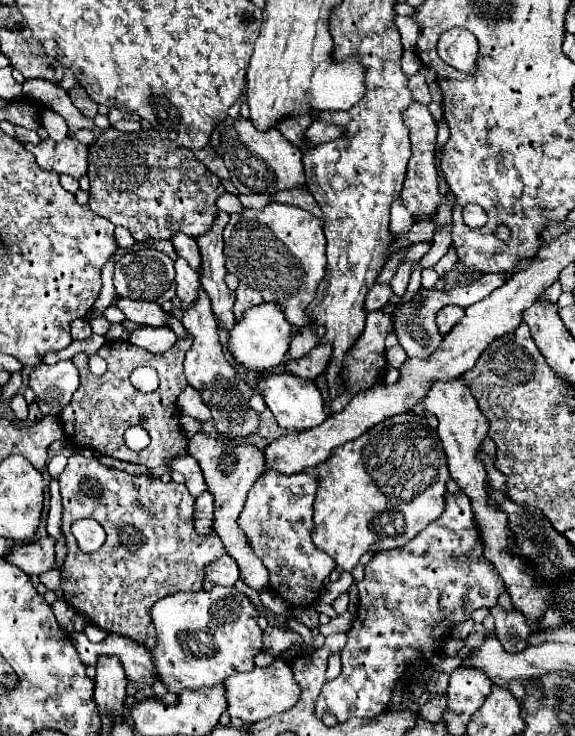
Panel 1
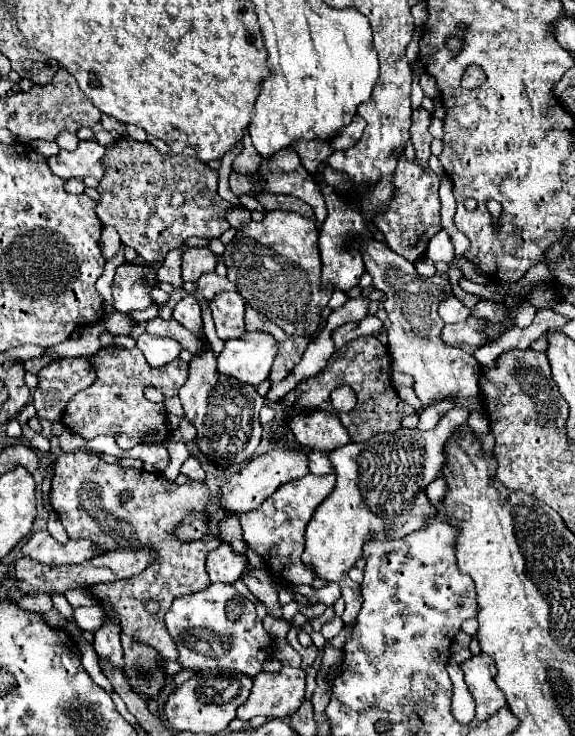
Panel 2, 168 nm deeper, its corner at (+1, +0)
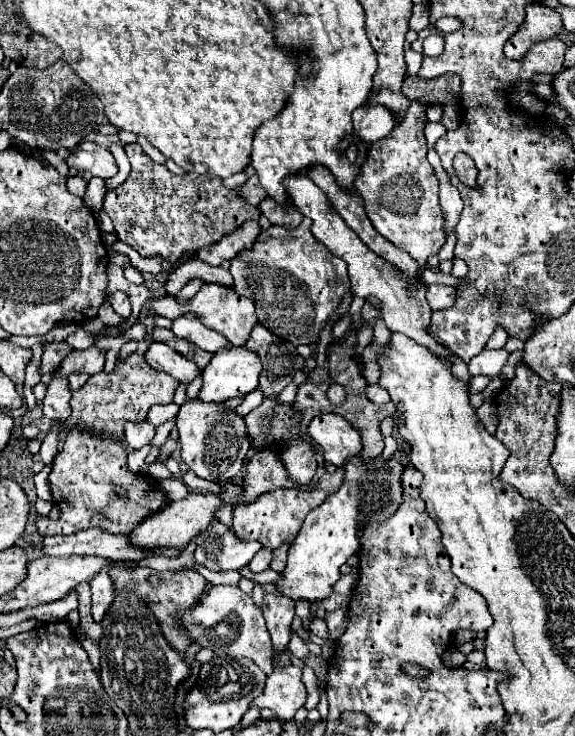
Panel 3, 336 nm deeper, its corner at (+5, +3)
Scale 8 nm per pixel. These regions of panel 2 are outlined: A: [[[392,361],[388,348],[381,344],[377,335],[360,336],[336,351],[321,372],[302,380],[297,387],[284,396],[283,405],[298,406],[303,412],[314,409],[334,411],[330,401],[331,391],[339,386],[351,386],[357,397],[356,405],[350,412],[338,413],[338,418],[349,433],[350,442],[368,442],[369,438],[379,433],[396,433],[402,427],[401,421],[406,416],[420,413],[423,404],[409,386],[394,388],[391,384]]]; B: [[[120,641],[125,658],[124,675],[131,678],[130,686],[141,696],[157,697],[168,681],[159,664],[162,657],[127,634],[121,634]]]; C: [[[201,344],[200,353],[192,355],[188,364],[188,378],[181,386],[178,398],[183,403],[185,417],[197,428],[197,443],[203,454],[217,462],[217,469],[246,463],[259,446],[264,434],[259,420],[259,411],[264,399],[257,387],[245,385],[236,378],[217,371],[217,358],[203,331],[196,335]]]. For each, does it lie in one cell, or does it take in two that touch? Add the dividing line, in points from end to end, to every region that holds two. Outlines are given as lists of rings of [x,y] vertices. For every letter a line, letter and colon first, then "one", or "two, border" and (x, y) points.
A: two, border (396, 389), (396, 394), (416, 412)
B: one
C: one

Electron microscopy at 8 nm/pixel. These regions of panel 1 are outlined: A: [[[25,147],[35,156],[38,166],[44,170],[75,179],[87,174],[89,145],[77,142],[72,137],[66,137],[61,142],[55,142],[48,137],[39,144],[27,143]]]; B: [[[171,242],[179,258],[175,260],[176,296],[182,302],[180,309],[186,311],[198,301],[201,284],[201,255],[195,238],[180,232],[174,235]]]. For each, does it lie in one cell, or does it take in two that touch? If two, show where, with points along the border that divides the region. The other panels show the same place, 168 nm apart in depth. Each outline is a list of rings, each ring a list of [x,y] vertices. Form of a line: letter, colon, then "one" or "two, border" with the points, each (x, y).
A: one
B: two, border (179, 258), (183, 258), (199, 272)

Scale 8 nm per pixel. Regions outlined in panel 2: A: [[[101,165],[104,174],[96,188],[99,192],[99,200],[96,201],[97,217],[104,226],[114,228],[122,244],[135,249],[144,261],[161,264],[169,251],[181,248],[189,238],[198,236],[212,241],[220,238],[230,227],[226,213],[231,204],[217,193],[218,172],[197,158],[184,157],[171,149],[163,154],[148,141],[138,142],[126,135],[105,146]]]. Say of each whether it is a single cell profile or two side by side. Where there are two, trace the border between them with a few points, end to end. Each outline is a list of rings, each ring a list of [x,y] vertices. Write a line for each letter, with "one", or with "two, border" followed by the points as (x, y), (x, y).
A: one

